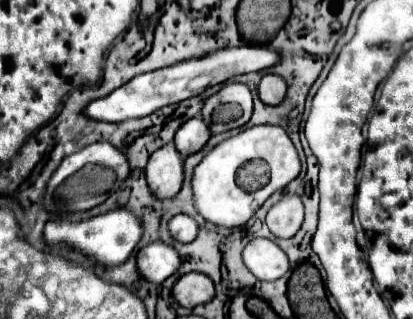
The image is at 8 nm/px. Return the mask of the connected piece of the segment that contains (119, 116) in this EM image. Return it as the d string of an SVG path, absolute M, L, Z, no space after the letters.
M242 45L242 47L228 47L228 49L218 49L214 53L208 53L204 57L196 59L186 59L176 65L156 69L150 73L142 73L128 81L126 85L118 87L112 91L108 97L96 99L86 107L86 115L98 121L108 121L108 123L118 123L124 119L136 119L136 117L146 117L154 113L156 109L162 109L172 103L180 103L184 99L200 95L204 89L220 85L228 81L230 77L242 75L242 73L252 73L252 71L262 71L266 67L276 65L280 59L278 53L274 53L268 45Z

